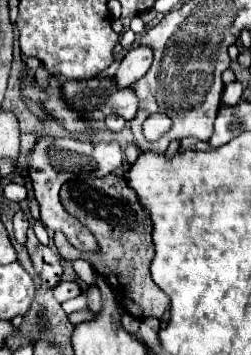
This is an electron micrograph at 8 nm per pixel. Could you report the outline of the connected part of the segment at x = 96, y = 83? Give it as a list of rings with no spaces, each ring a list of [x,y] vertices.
[[[59,77],[59,81],[65,103],[89,121],[103,121],[111,113],[131,121],[139,109],[133,89],[117,89],[113,77],[91,77],[83,81]]]

